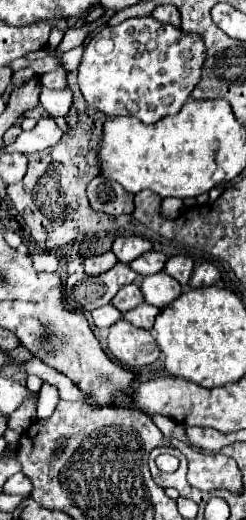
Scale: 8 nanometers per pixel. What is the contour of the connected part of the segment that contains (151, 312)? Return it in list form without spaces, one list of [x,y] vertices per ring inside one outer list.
[[[143,303],[143,305],[135,307],[133,311],[125,313],[123,317],[125,317],[131,325],[135,325],[135,327],[141,327],[141,329],[151,329],[151,327],[153,327],[153,323],[155,323],[157,313],[159,313],[159,309],[157,309],[157,307]]]

